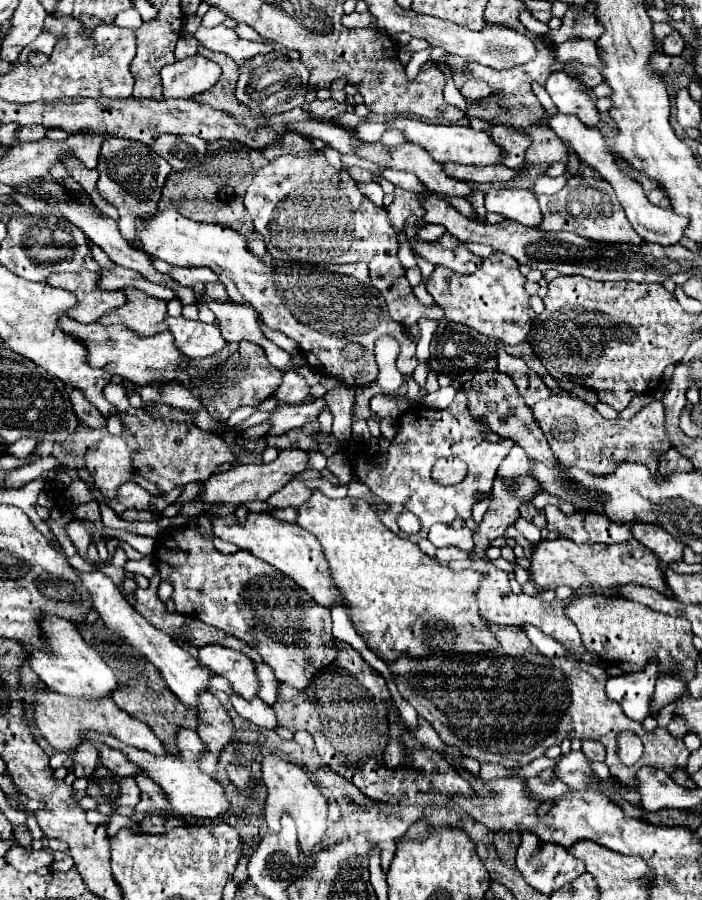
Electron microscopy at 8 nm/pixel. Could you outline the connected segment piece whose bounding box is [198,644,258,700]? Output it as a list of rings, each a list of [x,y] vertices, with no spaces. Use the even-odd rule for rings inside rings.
[[[210,644],[198,648],[198,662],[206,666],[210,672],[224,676],[240,698],[250,700],[252,696],[258,694],[258,680],[254,674],[254,666],[246,654],[218,644]]]

